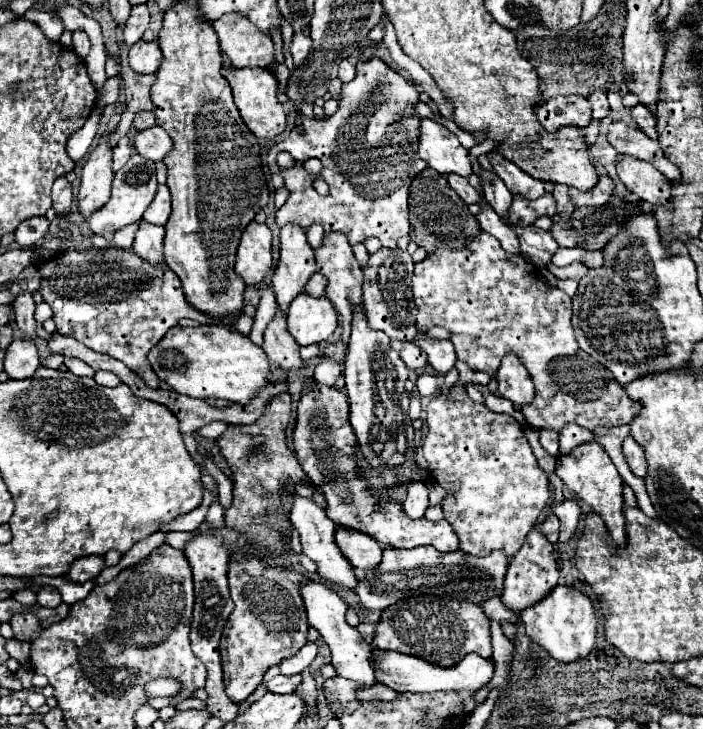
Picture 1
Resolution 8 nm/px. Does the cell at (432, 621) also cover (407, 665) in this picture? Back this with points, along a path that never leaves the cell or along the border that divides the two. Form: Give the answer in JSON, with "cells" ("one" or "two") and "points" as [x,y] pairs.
{"cells":"two","points":[[385,649],[417,656],[430,664],[450,668],[459,664],[459,661],[462,661],[463,657],[466,657],[468,654],[477,653]]}

